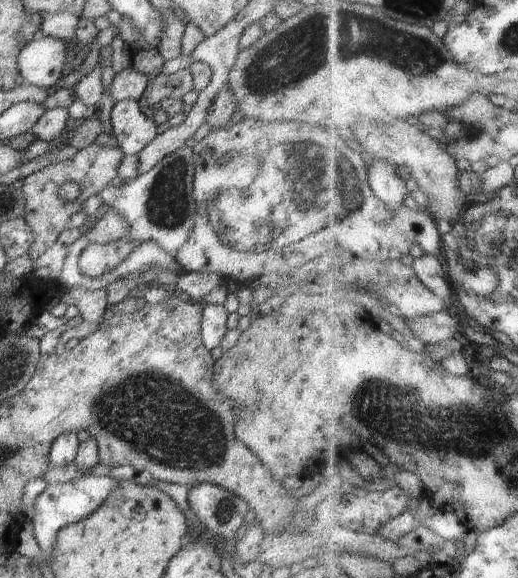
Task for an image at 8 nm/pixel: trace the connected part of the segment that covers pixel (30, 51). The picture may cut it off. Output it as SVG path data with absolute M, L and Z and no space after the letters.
M38 34L17 55L17 69L25 84L56 88L66 65L68 44L63 39Z

